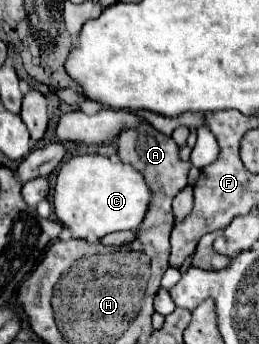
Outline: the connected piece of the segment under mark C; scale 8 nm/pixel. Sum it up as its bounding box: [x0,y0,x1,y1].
[52,155,152,239]

